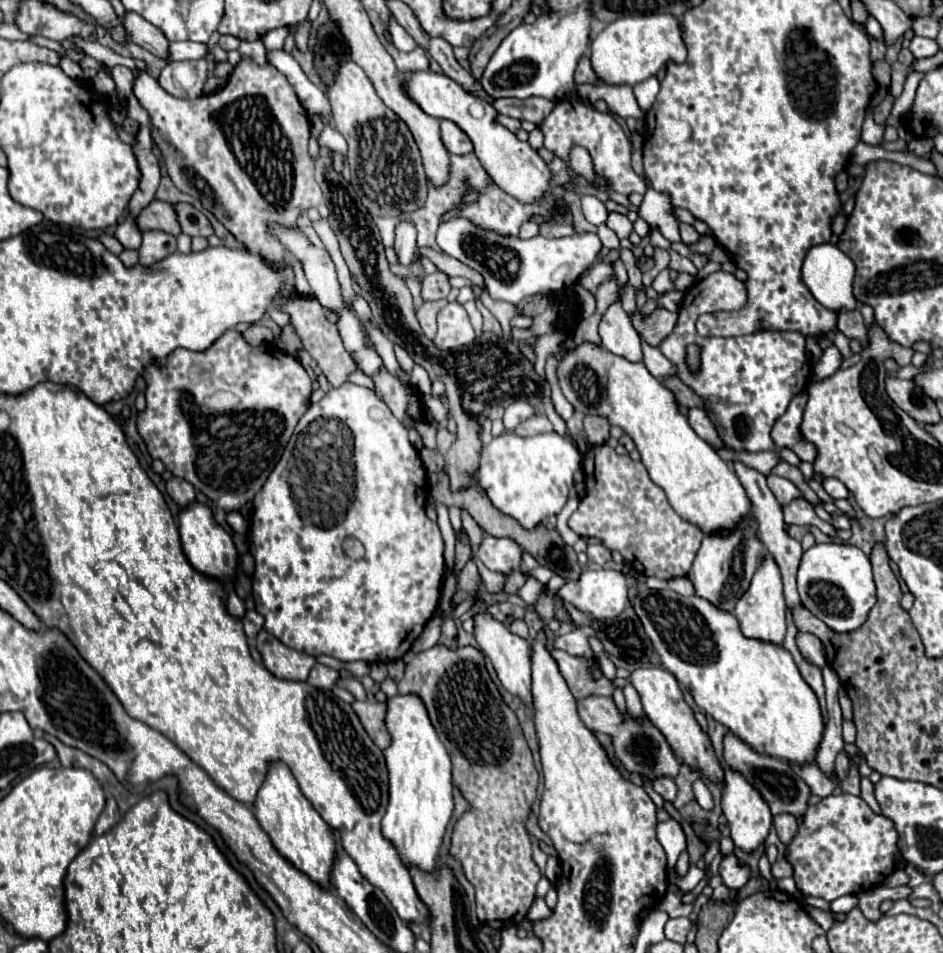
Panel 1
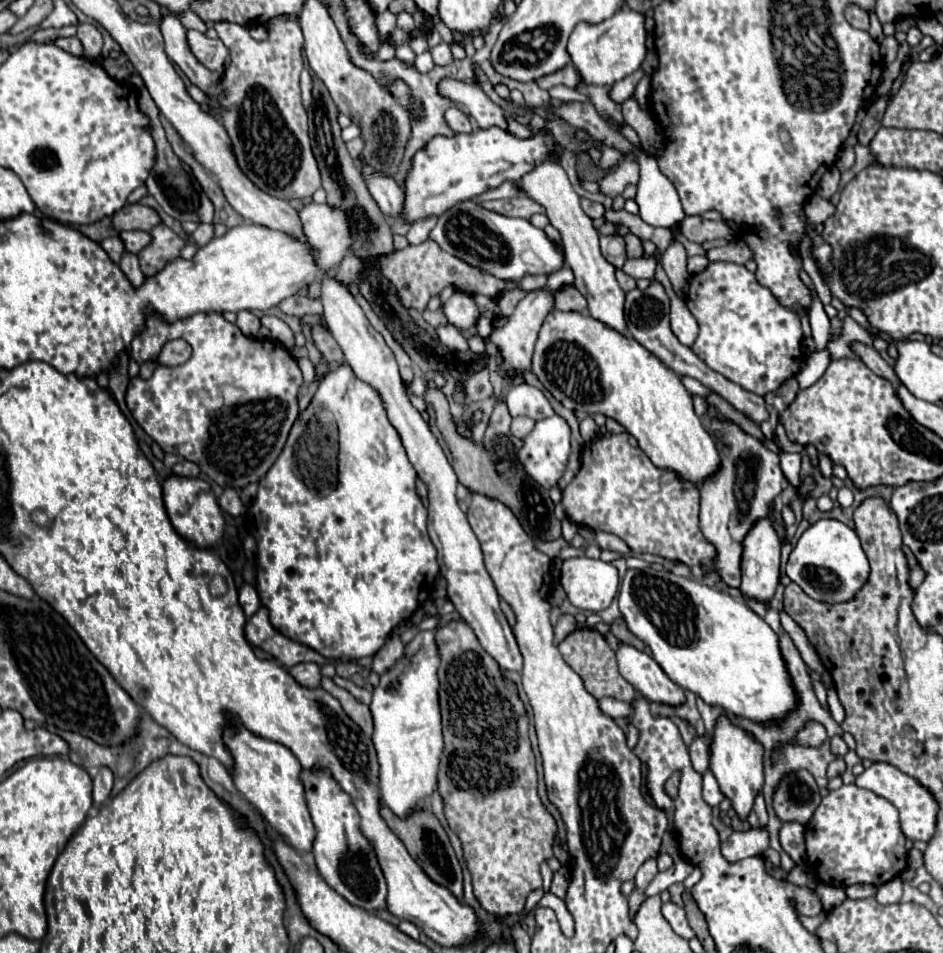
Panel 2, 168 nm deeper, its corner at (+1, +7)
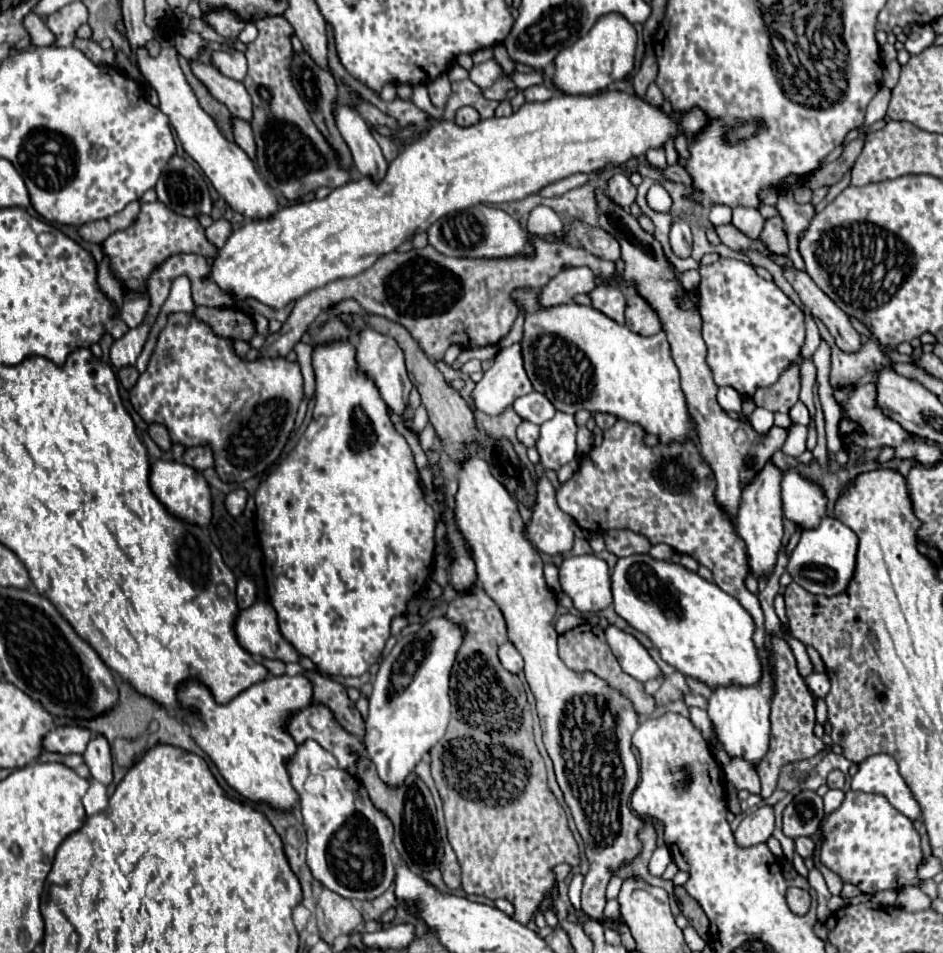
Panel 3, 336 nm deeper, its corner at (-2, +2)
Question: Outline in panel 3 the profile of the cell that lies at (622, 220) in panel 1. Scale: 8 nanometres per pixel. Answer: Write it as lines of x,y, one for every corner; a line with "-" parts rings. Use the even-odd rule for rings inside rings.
617,174
617,176
613,176
613,178
609,180
607,196
609,196
617,206
629,208
629,206
635,202
635,194
637,194
637,188
629,182
627,176

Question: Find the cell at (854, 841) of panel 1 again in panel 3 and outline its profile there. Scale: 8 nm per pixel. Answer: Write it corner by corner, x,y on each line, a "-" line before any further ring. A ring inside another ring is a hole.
849,790
843,804
821,822
823,842
819,860
843,882
855,884
863,894
917,884
917,866
923,860
919,834
913,822
895,810
885,796

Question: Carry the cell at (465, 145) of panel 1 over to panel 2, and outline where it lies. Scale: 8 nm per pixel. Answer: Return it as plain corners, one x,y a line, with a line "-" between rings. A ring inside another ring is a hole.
450,107
446,111
446,123
450,125
450,129
454,133
472,133
472,121
470,121
470,117
464,111
456,109
456,107

